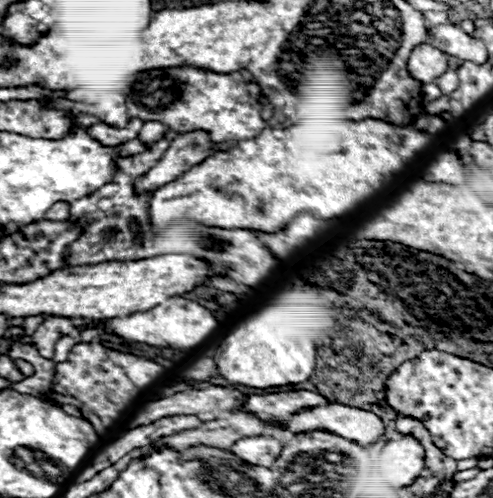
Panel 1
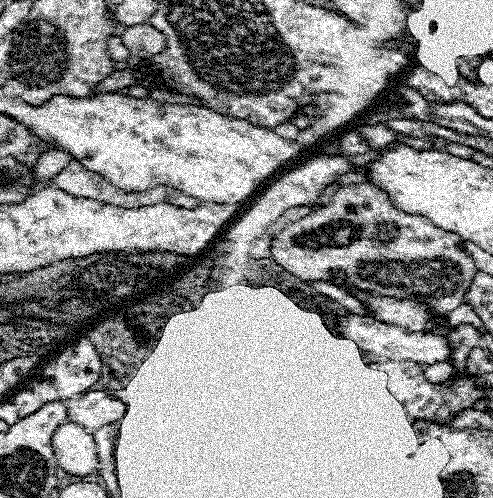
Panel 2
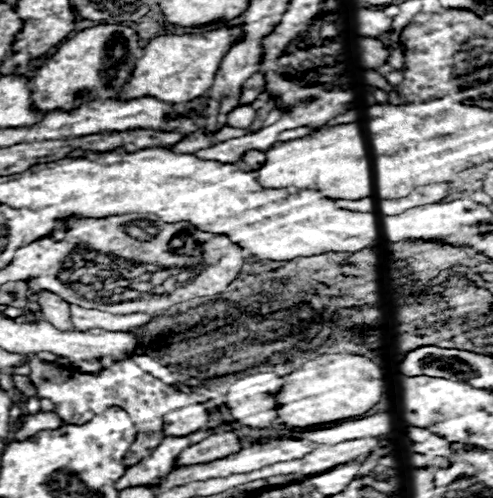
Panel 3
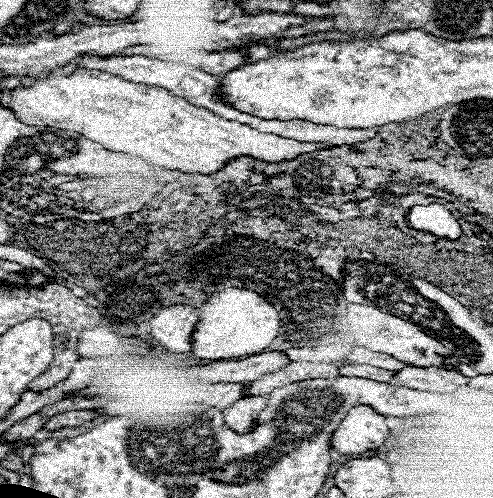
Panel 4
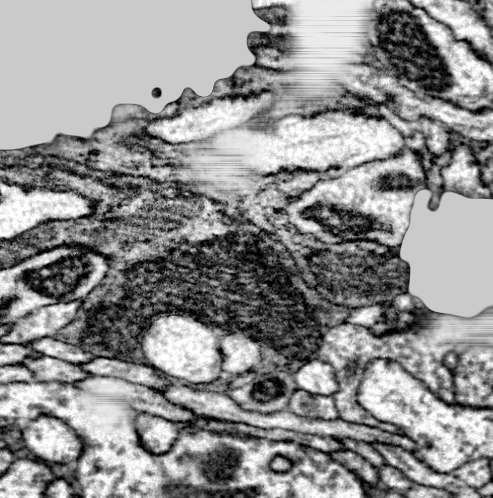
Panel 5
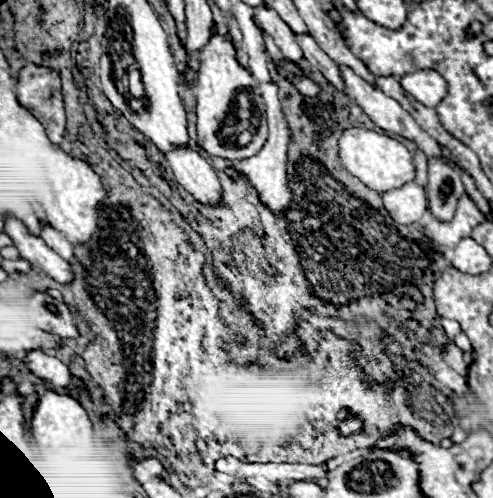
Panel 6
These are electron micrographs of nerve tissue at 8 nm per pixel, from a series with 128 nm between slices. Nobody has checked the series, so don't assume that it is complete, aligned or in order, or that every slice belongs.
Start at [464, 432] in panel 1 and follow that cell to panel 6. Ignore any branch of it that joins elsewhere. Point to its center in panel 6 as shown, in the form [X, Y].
[266, 172]

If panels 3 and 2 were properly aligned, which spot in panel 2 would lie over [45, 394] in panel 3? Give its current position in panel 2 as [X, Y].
[487, 396]

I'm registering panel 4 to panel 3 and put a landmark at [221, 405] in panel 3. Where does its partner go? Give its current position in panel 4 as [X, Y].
[139, 326]

